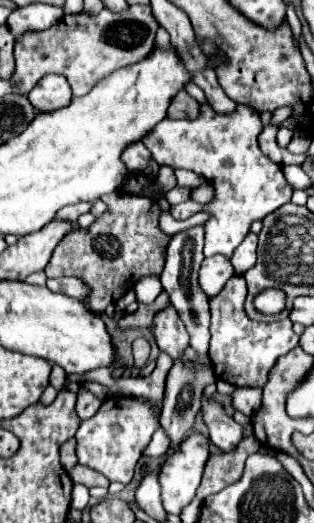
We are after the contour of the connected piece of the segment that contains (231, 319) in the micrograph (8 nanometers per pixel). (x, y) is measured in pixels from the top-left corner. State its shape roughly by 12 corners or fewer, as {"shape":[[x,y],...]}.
{"shape":[[234,274],[210,300],[210,360],[234,386],[264,386],[298,346],[292,322],[250,320]]}

